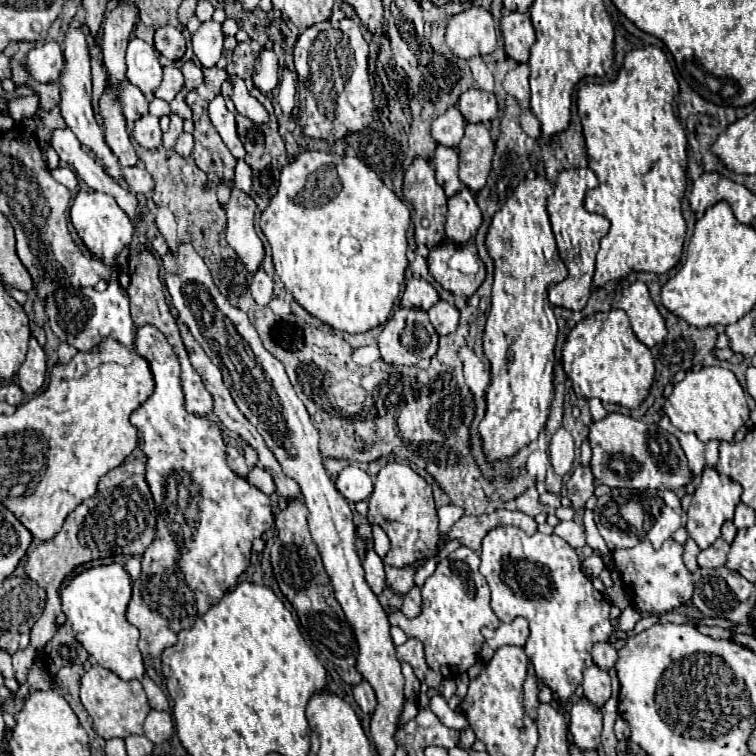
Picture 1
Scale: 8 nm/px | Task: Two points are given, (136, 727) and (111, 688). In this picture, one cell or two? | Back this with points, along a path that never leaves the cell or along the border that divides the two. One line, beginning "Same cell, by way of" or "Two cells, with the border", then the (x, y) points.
Same cell, by way of (119, 706)

